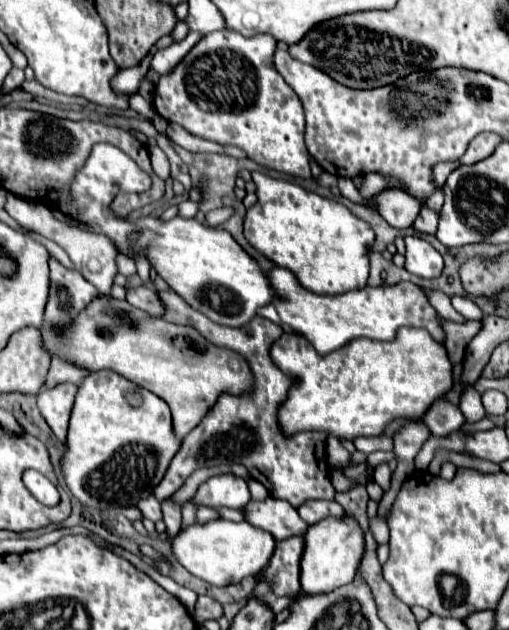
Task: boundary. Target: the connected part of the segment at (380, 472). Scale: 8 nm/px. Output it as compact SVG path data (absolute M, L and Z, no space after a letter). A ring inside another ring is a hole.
M382 462L382 464L378 464L378 466L374 468L374 482L378 482L378 484L382 486L382 490L384 490L384 492L388 492L388 490L390 490L392 470L390 470L388 466L384 466L384 462Z

